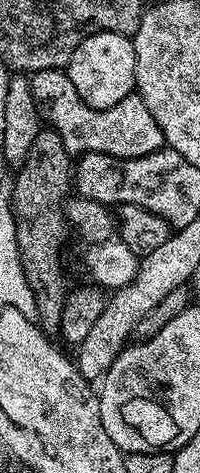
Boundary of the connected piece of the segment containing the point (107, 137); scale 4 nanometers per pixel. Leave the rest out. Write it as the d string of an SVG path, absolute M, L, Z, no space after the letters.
M39 70L31 75L34 104L38 104L41 119L62 136L62 144L69 154L105 154L115 158L137 158L153 154L165 145L158 120L150 116L150 108L133 92L110 108L95 110L78 96L74 84L64 70Z

